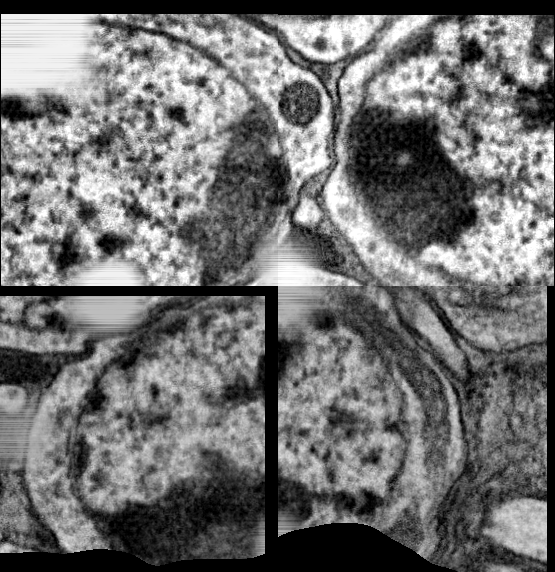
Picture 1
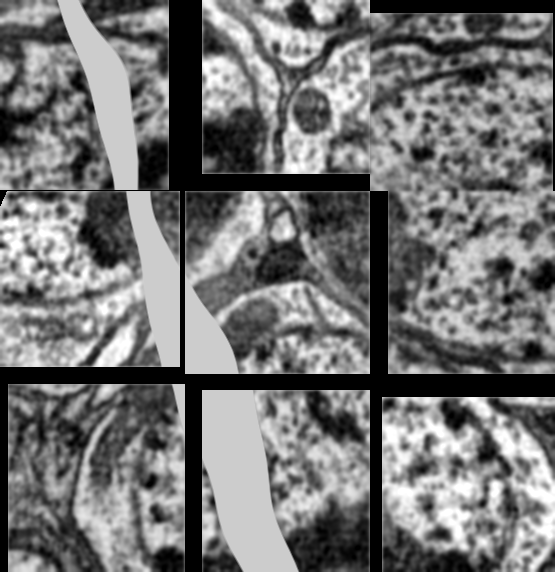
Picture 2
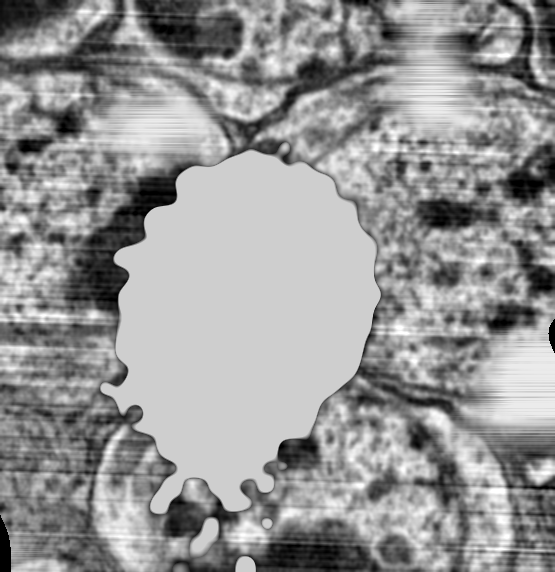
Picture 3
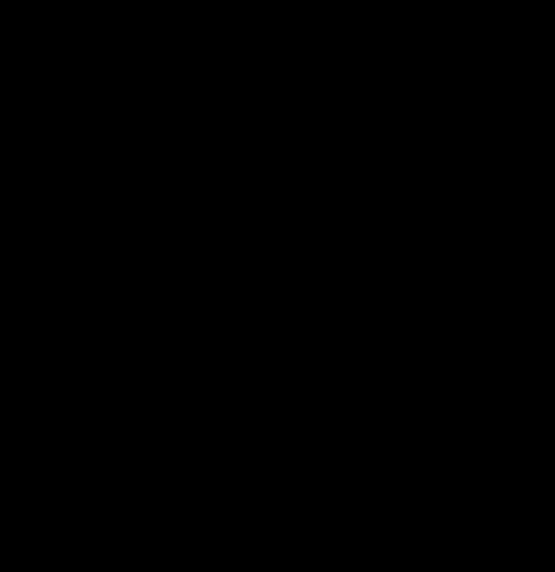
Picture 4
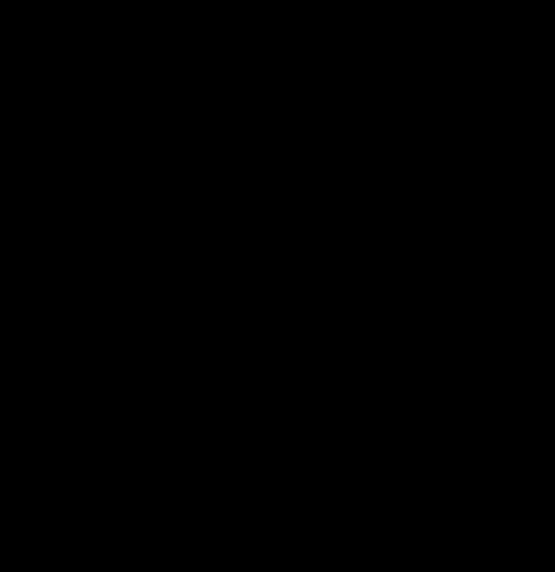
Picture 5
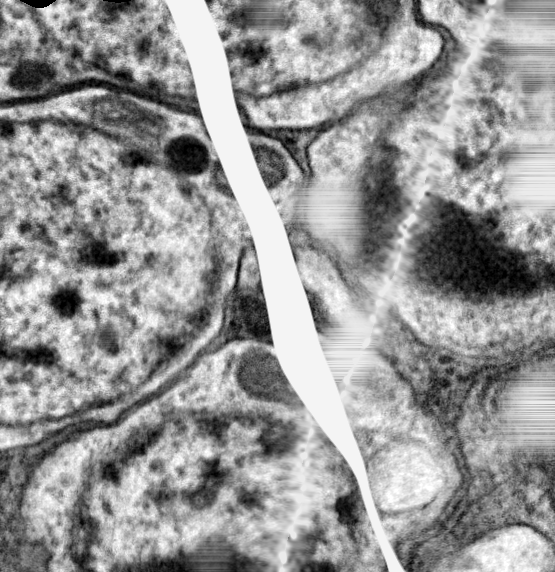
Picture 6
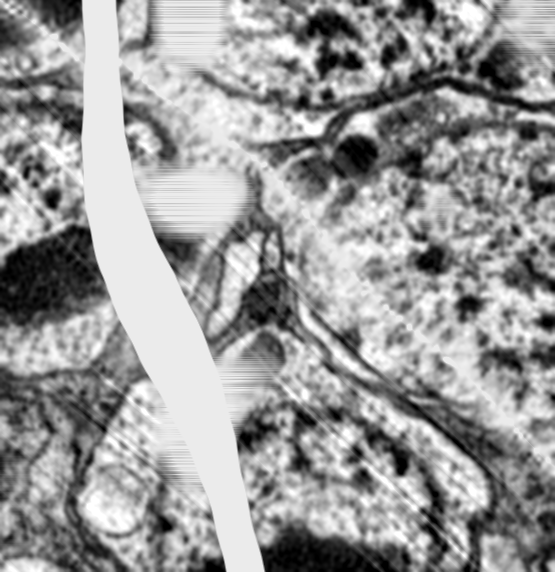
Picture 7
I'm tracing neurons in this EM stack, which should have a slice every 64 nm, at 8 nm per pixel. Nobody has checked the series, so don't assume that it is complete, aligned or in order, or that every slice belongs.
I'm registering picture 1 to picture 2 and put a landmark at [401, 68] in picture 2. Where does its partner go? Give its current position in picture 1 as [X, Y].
[189, 24]

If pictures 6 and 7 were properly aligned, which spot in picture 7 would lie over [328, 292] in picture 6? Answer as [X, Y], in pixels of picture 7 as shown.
[234, 293]

